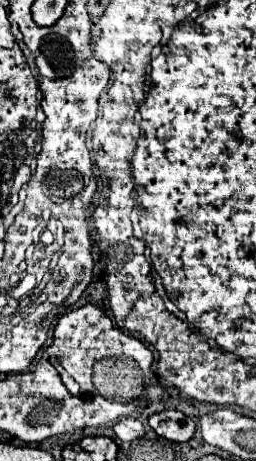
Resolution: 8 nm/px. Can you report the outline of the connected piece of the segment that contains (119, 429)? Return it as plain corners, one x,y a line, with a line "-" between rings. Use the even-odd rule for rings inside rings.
122,419
122,421
114,423
112,431
120,441
134,441
134,439
144,435
144,427
136,419

